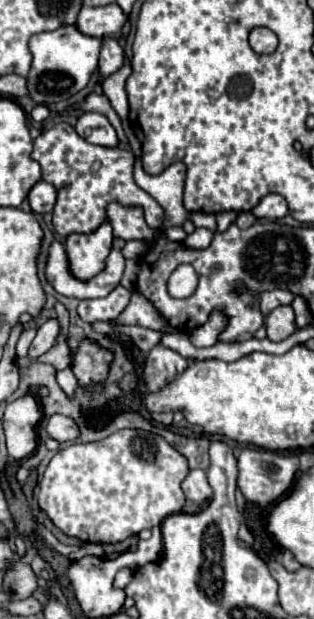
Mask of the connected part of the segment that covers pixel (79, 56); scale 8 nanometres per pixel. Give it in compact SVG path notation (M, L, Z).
M68 25L68 27L54 29L54 31L32 35L28 47L32 53L32 67L26 77L28 97L38 105L54 105L54 103L70 99L72 95L76 95L88 85L98 65L102 39L82 35L74 25Z

